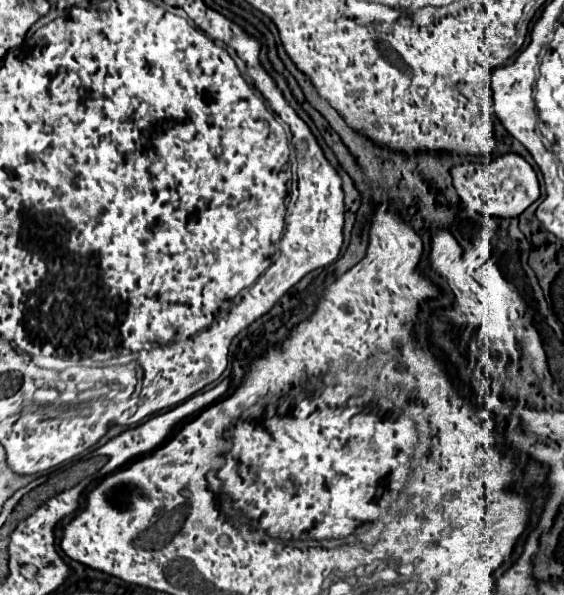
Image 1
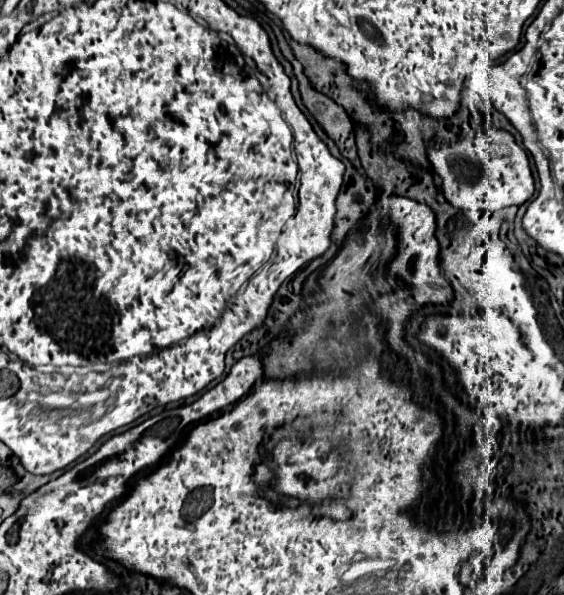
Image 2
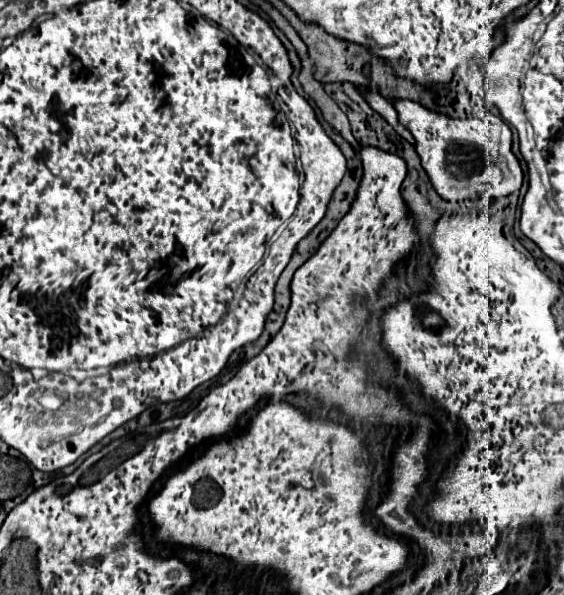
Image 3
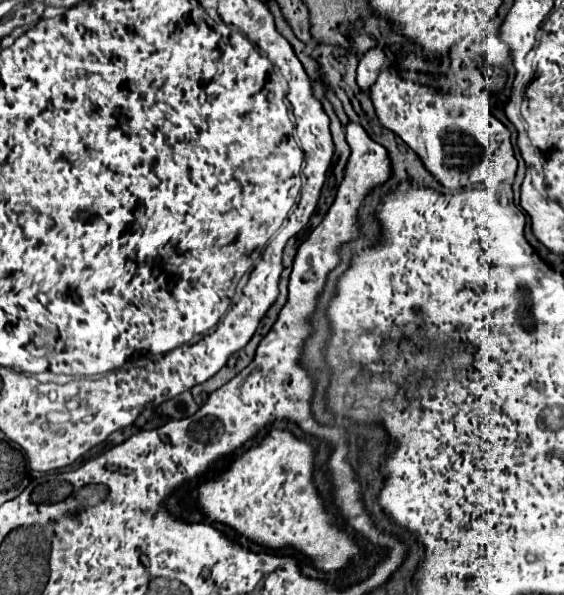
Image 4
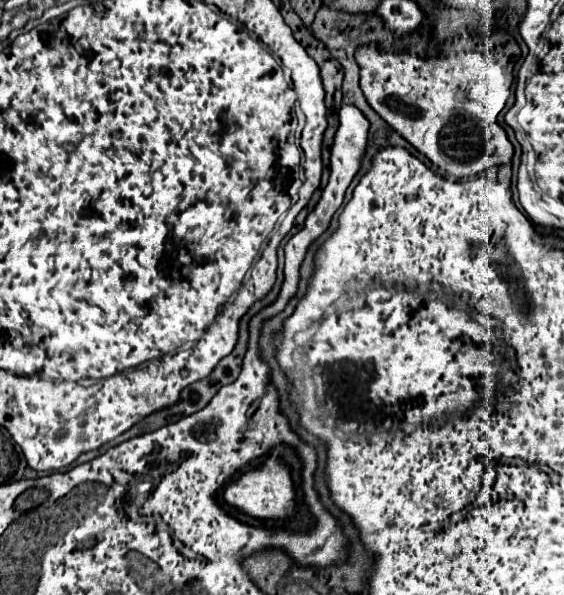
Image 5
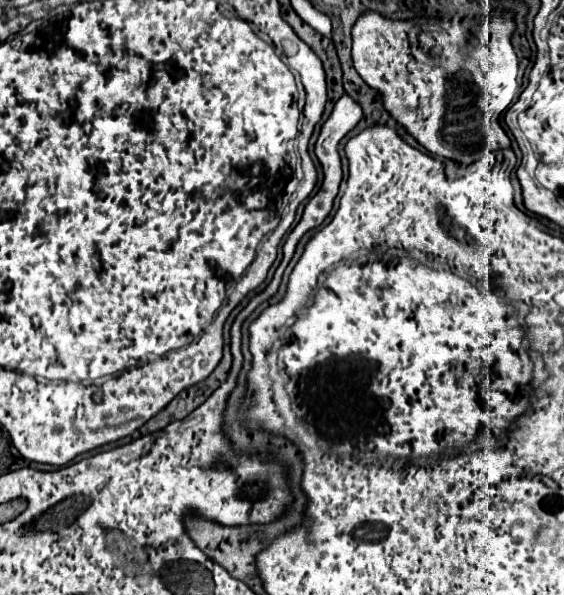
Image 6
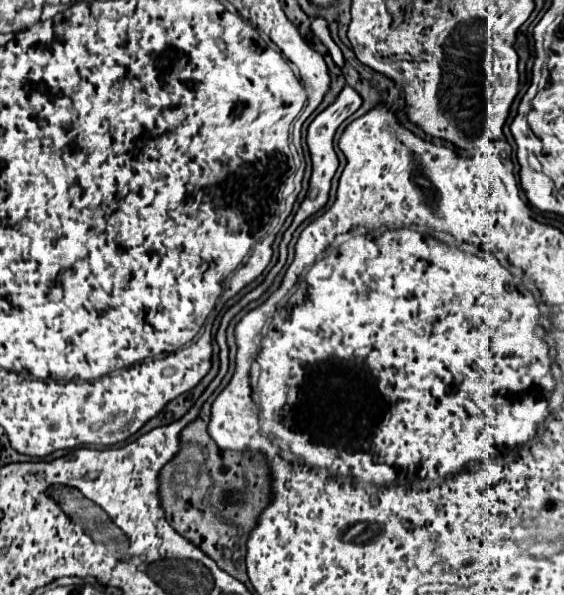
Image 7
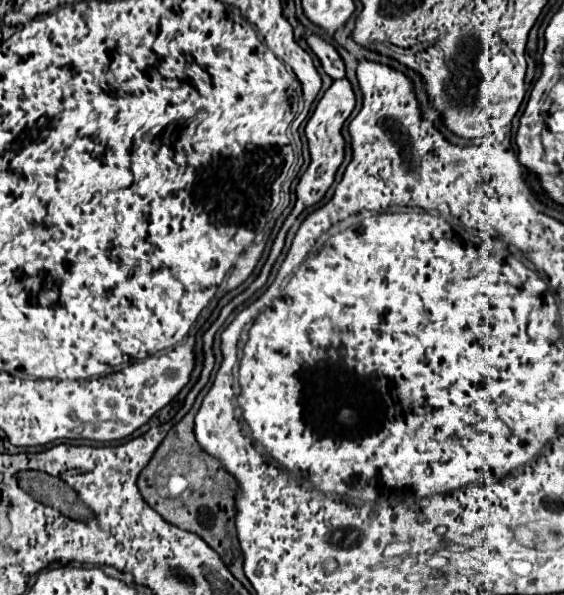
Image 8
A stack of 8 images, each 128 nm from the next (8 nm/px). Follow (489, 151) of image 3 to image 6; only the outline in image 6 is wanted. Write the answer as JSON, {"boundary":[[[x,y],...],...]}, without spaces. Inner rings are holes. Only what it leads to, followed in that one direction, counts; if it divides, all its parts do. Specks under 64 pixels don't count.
{"boundary":[[[364,12],[352,28],[352,60],[360,78],[380,94],[382,106],[402,124],[410,136],[418,140],[430,154],[454,160],[460,166],[470,166],[486,156],[490,148],[502,148],[498,142],[498,118],[510,106],[518,90],[518,58],[510,44],[514,20],[510,14],[492,12],[490,20],[490,52],[474,50],[476,20],[440,20],[440,22],[392,22],[376,12]]]}

